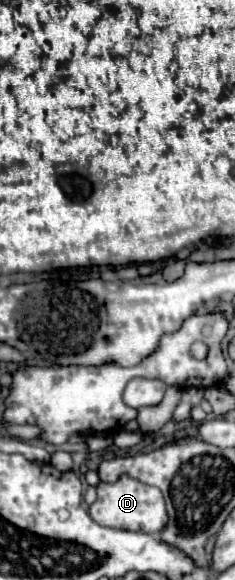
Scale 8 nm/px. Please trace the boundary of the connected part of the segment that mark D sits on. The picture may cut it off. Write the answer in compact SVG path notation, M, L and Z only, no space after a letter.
M120 476L116 482L100 482L98 484L98 500L90 506L90 516L100 526L148 532L148 534L160 532L168 520L162 492L158 488L148 486L130 476Z

